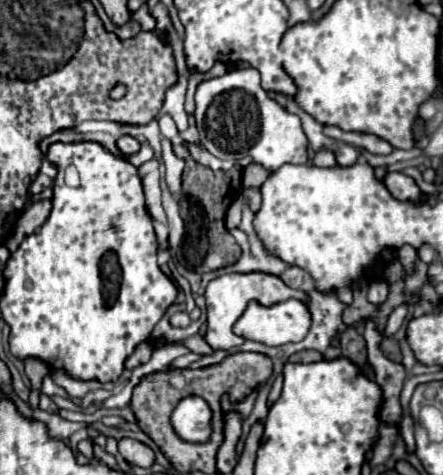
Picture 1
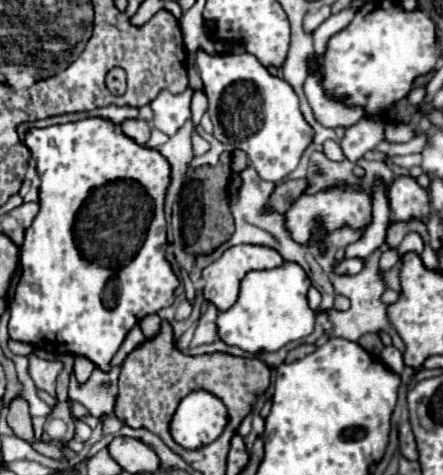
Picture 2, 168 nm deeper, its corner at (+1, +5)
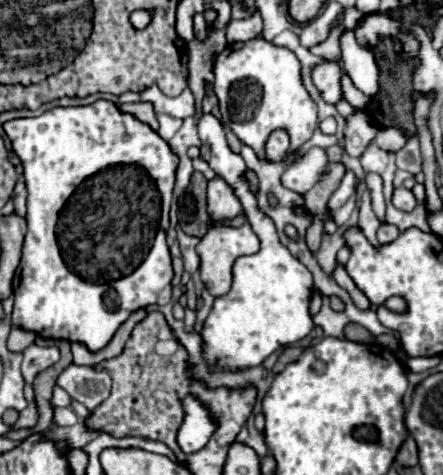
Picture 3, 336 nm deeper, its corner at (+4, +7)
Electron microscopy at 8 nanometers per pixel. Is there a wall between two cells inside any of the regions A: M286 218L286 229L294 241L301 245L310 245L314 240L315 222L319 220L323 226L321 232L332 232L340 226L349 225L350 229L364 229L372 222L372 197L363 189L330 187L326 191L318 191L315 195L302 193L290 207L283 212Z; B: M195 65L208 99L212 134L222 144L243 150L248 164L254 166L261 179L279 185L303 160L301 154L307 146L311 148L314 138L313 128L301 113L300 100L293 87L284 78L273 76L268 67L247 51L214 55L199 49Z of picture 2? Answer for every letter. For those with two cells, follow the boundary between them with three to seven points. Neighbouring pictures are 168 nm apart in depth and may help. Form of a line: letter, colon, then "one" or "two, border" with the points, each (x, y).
A: one
B: one

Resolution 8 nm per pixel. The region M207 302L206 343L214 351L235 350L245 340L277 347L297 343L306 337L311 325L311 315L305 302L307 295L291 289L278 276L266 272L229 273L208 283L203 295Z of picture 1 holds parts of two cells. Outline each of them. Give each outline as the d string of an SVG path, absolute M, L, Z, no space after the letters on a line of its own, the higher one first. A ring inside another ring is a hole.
M266 272L229 273L218 276L208 283L203 295L207 302L207 331L204 337L206 343L214 351L235 350L245 343L243 337L234 333L236 321L242 317L250 302L256 302L263 307L282 303L287 299L298 299L307 302L307 295L299 290L291 289L278 276L267 275Z
M287 299L270 307L250 302L246 311L234 325L234 333L254 342L277 347L285 343L297 343L306 337L311 325L311 315L303 300Z

